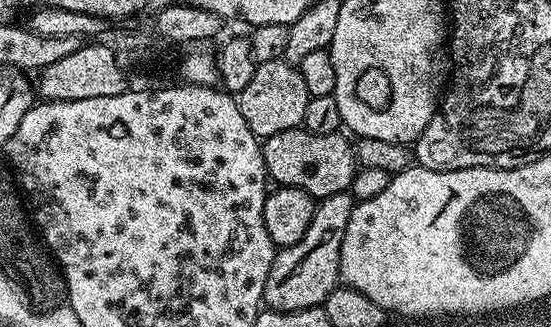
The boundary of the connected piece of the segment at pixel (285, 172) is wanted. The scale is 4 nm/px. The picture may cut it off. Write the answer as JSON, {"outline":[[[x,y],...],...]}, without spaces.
{"outline":[[[304,128],[276,132],[262,142],[262,155],[271,183],[308,192],[315,200],[347,193],[360,167],[354,157],[355,143],[345,133],[313,134]]]}

